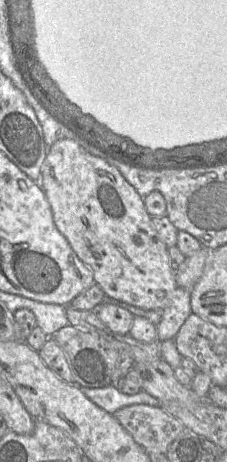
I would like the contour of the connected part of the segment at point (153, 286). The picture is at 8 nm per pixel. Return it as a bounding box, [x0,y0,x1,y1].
[39,139,178,310]

